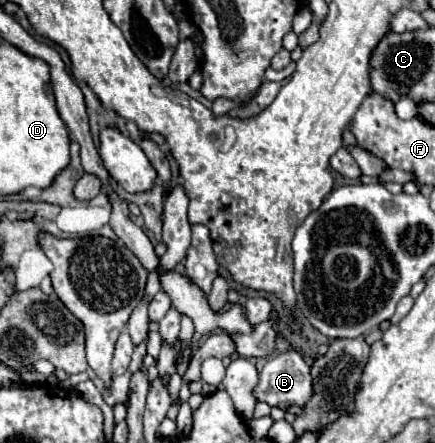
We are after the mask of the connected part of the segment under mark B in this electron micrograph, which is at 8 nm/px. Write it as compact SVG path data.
M297 351L271 357L259 373L259 383L253 389L253 397L271 407L303 407L311 399L309 365Z

